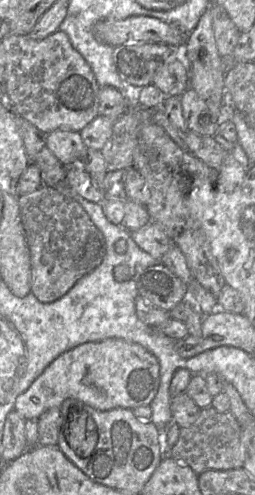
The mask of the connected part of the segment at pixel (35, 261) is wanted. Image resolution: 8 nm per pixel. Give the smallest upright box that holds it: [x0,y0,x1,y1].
[18,187,106,303]

